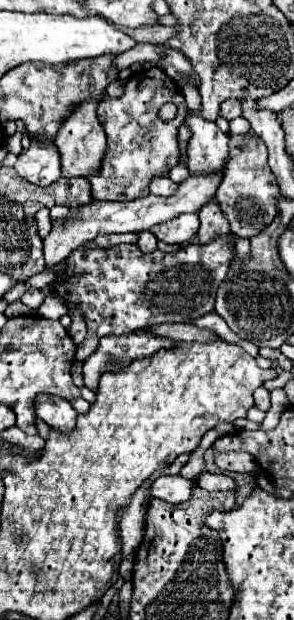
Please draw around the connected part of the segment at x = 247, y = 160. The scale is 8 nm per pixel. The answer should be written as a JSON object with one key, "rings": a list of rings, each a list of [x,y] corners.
{"rings":[[[254,142],[250,150],[242,150],[242,154],[234,154],[226,166],[226,174],[222,186],[216,192],[216,202],[222,206],[224,216],[230,222],[232,234],[242,238],[250,238],[260,234],[276,216],[276,200],[278,200],[278,184],[268,166],[266,146],[262,142]]]}

